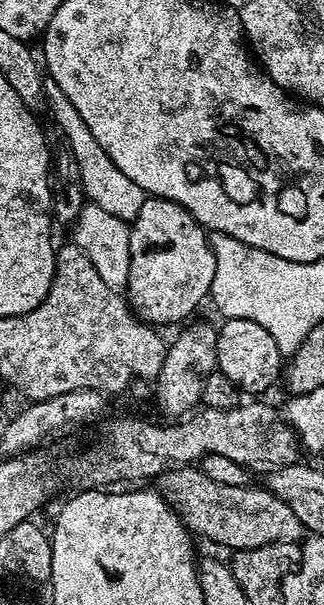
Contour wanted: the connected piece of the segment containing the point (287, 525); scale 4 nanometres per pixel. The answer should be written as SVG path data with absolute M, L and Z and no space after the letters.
M197 466L170 467L160 474L159 482L161 496L194 537L202 536L213 544L226 544L229 550L291 544L302 539L303 529L299 518L295 518L291 506L287 506L287 502L280 500L268 487L248 488L245 484L224 484L200 472Z

